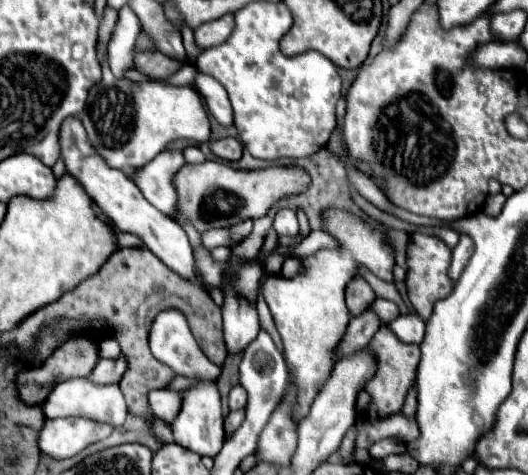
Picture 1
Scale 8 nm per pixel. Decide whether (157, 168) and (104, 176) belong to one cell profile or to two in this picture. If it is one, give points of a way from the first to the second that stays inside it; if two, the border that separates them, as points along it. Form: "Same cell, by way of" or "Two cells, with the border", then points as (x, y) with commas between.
Two cells, with the border (128, 172), (129, 178), (136, 184), (138, 189), (141, 189), (142, 195), (164, 215), (170, 215)

